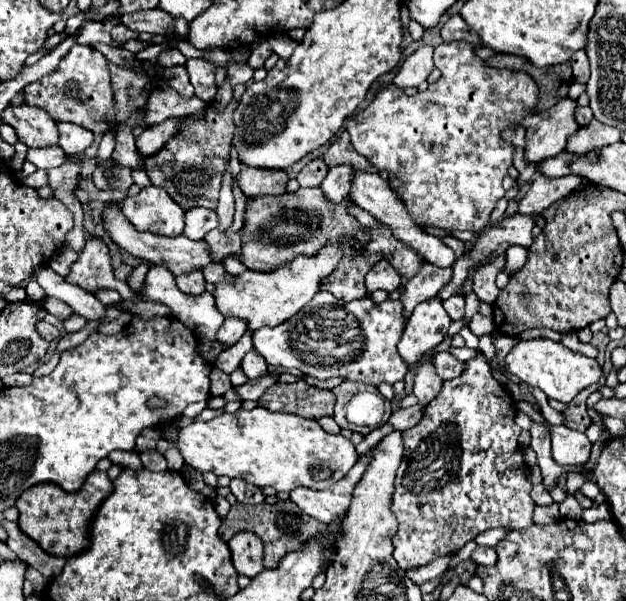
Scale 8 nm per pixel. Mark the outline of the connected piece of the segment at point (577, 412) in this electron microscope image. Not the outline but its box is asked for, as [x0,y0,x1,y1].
[563,384,599,431]

